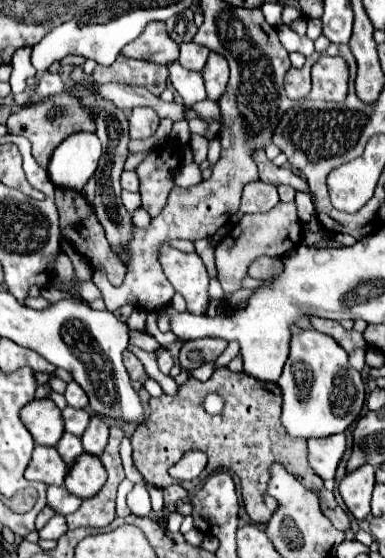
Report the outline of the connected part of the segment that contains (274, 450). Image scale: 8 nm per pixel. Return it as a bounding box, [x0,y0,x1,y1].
[131,367,351,531]

